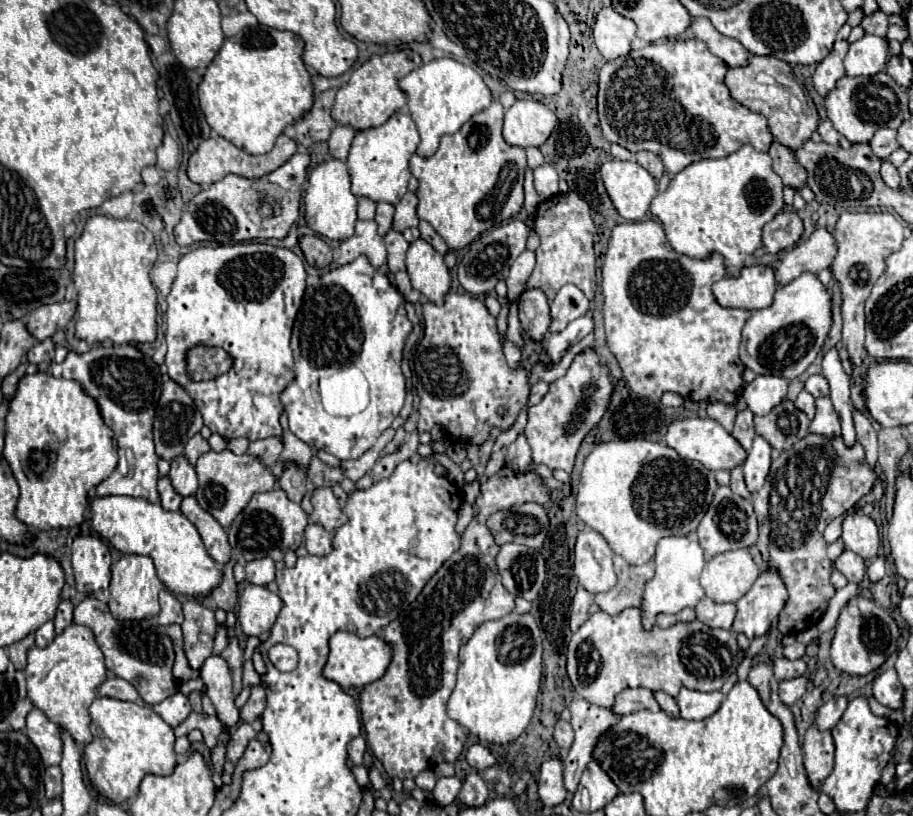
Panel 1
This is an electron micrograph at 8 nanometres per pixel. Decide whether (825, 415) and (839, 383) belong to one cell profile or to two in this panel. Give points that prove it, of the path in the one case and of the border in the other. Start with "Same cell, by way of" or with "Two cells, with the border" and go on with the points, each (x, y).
Two cells, with the border (829, 396), (833, 408), (836, 410), (836, 413), (838, 413), (838, 417), (841, 423), (841, 435)

